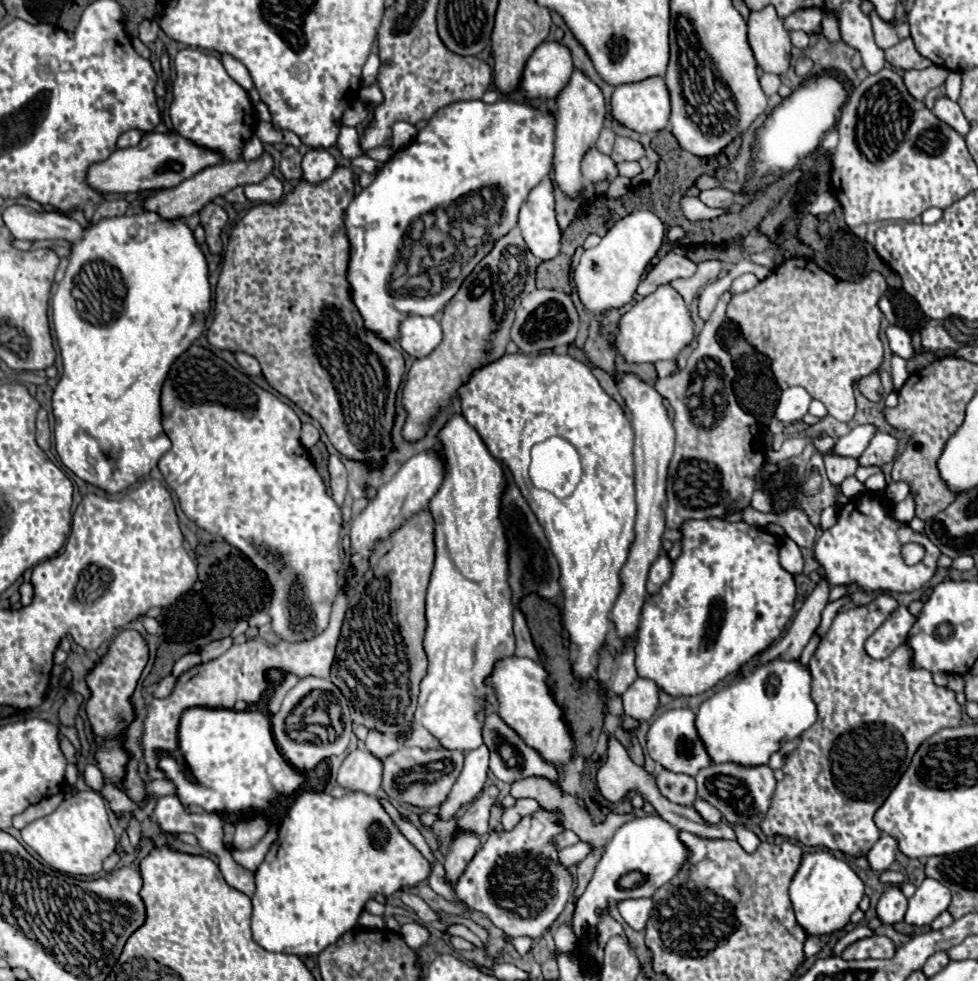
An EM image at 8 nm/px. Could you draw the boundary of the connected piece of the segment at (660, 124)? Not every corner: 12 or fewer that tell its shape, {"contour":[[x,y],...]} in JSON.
{"contour":[[664,79],[614,87],[612,119],[636,133],[668,125]]}

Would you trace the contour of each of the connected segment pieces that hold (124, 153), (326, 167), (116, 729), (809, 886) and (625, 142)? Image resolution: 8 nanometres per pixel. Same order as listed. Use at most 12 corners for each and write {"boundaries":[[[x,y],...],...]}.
{"boundaries":[[[146,133],[88,169],[100,193],[176,187],[224,155]],[[312,149],[302,159],[304,179],[326,181],[336,161],[326,149]],[[138,631],[114,637],[90,669],[86,715],[116,817],[136,803],[120,787],[132,759],[124,733],[150,649]],[[826,851],[806,853],[790,885],[806,937],[842,931],[862,879]],[[618,137],[610,157],[638,161],[644,149],[638,141]]]}

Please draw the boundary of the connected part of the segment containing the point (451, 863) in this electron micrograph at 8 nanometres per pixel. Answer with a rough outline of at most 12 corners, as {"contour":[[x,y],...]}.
{"contour":[[456,833],[444,869],[452,885],[480,847],[472,833]]}

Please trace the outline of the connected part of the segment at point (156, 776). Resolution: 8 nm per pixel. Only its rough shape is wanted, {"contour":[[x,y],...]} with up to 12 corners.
{"contour":[[152,771],[150,793],[160,797],[176,795],[176,785],[160,771]]}

